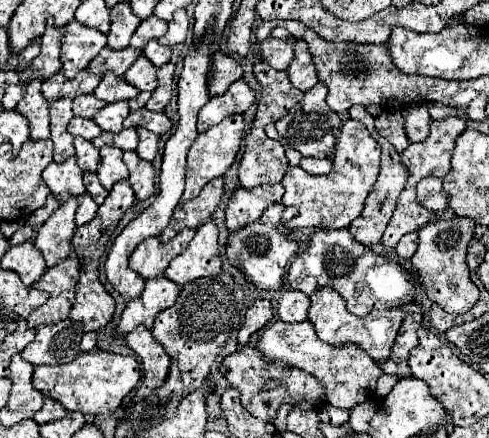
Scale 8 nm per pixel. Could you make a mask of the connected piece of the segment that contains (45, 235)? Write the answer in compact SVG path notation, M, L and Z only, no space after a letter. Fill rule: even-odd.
M68 199L38 229L34 245L46 259L48 267L54 267L56 263L64 261L70 255L70 243L76 229L76 223L74 223L76 209L78 209L78 199Z

